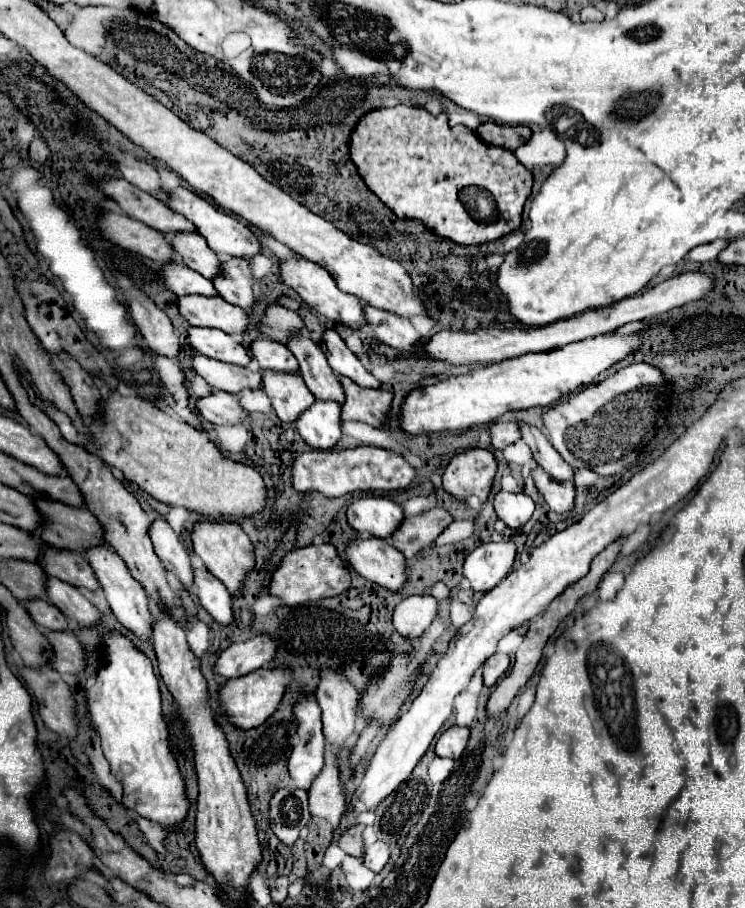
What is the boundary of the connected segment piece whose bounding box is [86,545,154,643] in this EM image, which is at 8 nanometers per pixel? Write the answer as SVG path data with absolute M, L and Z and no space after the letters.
M92 547L88 553L86 553L86 559L88 563L94 567L94 573L106 593L106 599L116 615L116 619L128 629L132 631L136 637L140 637L142 641L150 643L152 641L152 623L154 623L154 615L148 607L148 597L146 597L146 591L142 591L142 585L132 579L126 563L120 559L120 555L110 549L110 547Z

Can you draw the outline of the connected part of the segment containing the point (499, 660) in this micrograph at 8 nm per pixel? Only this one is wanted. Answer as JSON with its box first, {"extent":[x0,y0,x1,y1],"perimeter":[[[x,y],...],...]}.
{"extent":[482,653,510,687],"perimeter":[[[494,653],[484,665],[482,665],[482,675],[484,675],[484,685],[492,687],[510,667],[510,657],[504,653]]]}

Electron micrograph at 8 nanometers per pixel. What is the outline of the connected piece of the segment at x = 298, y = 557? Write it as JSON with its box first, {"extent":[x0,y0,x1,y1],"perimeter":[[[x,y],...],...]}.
{"extent":[270,543,352,607],"perimeter":[[[320,543],[320,545],[308,545],[290,551],[280,563],[280,567],[274,571],[270,591],[278,599],[282,599],[286,607],[292,607],[308,601],[318,601],[324,597],[336,597],[350,587],[350,581],[352,581],[350,569],[340,559],[336,547],[330,543]]]}

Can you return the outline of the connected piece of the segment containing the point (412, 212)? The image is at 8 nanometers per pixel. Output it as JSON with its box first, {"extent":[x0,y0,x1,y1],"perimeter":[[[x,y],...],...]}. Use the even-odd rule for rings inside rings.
{"extent":[350,105,532,245],"perimeter":[[[396,105],[388,109],[370,111],[362,117],[350,137],[350,159],[358,167],[358,173],[366,181],[368,189],[376,193],[380,201],[390,207],[398,217],[422,221],[424,227],[428,227],[432,233],[452,239],[454,243],[482,245],[516,231],[522,223],[522,209],[532,191],[532,173],[514,157],[512,151],[524,145],[530,139],[532,131],[526,125],[498,125],[486,121],[478,127],[478,135],[466,125],[450,127],[448,117],[444,113],[436,117],[420,107]],[[486,195],[494,199],[494,211],[490,207],[490,217],[488,205],[484,201]]]}

